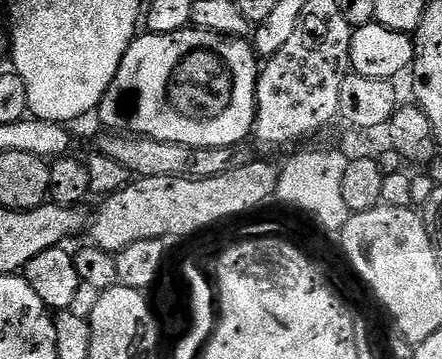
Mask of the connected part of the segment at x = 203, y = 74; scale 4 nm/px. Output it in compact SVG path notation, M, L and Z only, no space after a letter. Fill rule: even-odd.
M189 26L174 34L140 34L126 50L122 62L118 66L118 74L114 74L114 82L106 90L98 109L98 117L105 124L107 131L112 134L135 134L145 136L158 142L178 142L191 148L236 148L247 136L253 135L256 127L256 87L260 78L261 61L258 53L247 39L239 36L223 36L205 28Z

